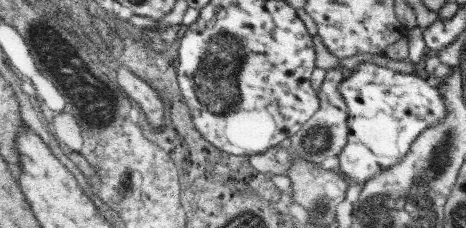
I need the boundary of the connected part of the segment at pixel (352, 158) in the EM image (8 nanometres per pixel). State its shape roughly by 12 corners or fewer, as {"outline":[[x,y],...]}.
{"outline":[[364,62],[338,85],[339,171],[397,165],[446,103],[418,73]]}

